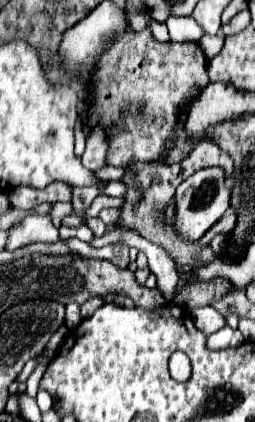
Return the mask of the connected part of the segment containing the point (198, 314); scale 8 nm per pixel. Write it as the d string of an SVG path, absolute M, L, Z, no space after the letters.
M212 306L192 310L192 320L194 320L194 326L202 332L216 332L226 326L226 318L218 314L218 310Z

